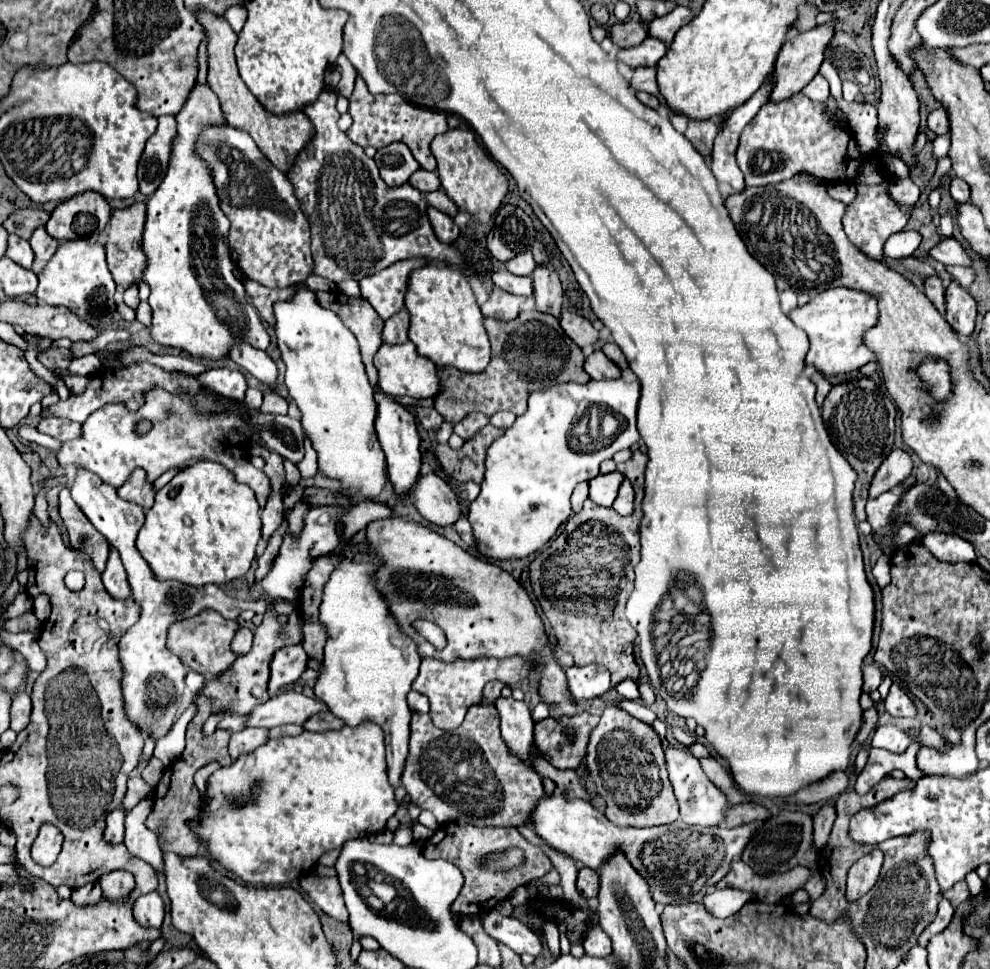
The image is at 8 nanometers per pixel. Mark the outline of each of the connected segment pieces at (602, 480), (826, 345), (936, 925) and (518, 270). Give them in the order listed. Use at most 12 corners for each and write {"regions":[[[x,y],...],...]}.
{"regions":[[[618,471],[594,477],[590,499],[612,507],[624,475]],[[822,291],[788,313],[810,337],[806,365],[826,377],[874,355],[862,343],[876,323],[872,295]],[[944,897],[938,905],[936,919],[920,935],[920,945],[944,931],[954,915],[952,903]],[[532,253],[506,261],[514,275],[530,275],[536,265]]]}

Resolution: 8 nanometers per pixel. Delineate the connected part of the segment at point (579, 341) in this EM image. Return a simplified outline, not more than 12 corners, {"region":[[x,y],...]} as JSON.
{"region":[[562,311],[560,325],[572,341],[588,347],[600,331],[582,315]]}

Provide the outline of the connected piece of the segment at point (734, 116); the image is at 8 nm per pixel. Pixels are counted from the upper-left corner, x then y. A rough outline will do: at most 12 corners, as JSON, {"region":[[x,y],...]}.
{"region":[[766,81],[722,123],[712,149],[712,173],[734,191],[744,177],[734,151],[746,123],[768,103]]}

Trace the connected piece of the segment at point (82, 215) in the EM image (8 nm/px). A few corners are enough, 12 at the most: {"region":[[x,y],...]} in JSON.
{"region":[[84,191],[52,211],[46,231],[76,239],[72,225],[100,233],[112,209],[98,191]]}

